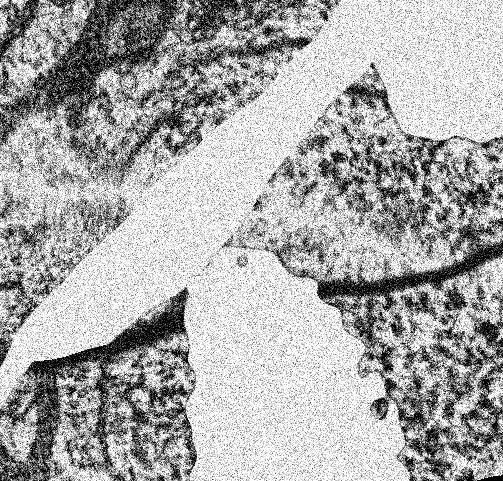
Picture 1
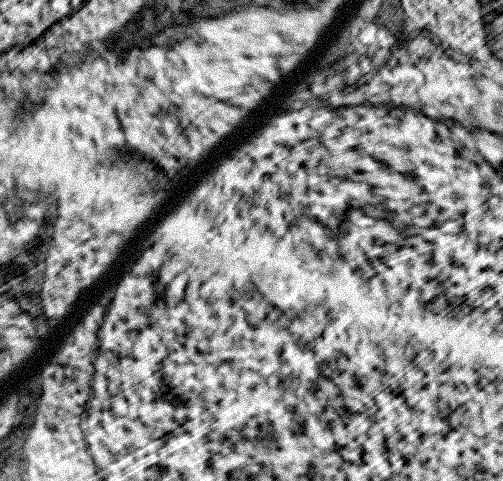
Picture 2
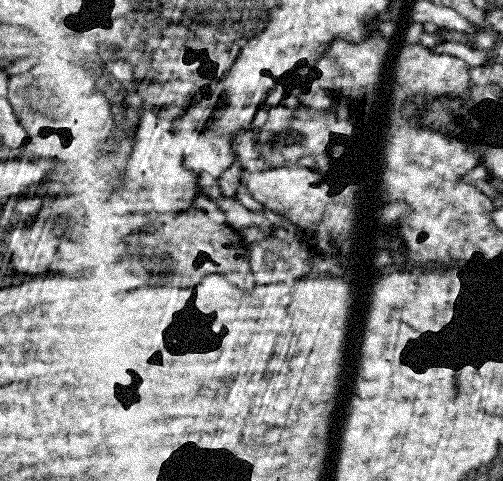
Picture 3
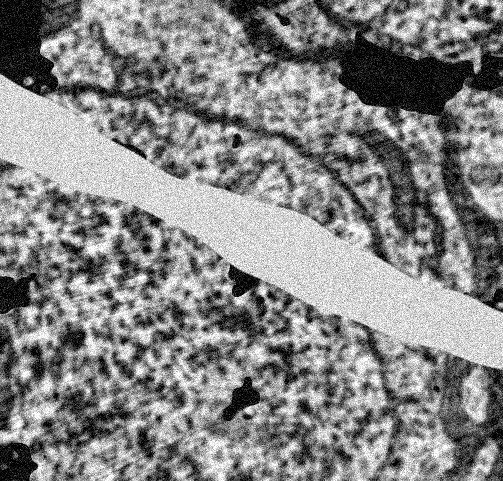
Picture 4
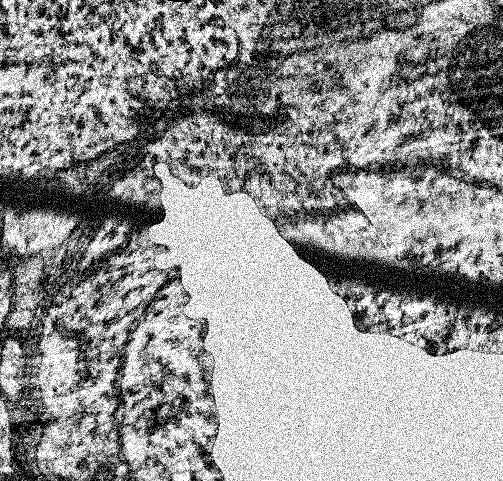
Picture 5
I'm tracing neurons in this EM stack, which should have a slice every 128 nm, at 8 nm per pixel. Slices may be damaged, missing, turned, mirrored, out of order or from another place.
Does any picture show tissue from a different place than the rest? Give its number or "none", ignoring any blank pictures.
3

